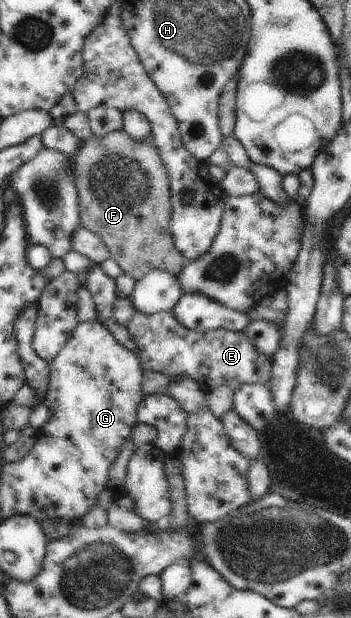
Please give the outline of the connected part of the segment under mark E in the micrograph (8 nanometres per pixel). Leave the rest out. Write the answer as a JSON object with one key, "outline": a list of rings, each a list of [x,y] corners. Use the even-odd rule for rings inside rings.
{"outline":[[[172,310],[154,315],[135,311],[127,328],[140,346],[138,357],[144,373],[188,376],[206,391],[224,384],[237,390],[243,385],[269,383],[272,359],[259,354],[243,332],[218,328],[203,334],[180,325]]]}

